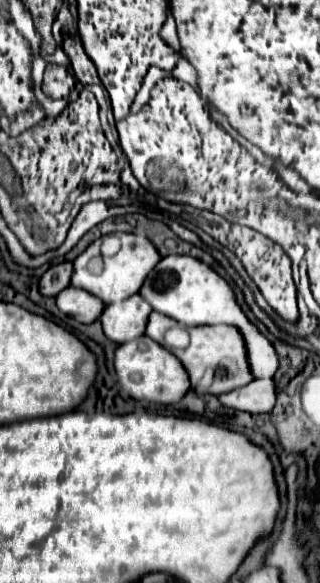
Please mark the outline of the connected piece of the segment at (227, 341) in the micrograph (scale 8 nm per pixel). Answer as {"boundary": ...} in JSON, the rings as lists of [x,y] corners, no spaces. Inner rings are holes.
{"boundary":[[[211,325],[211,327],[191,327],[191,345],[185,351],[179,351],[179,355],[175,355],[191,381],[191,387],[195,389],[199,379],[203,377],[207,367],[217,367],[217,377],[213,383],[213,395],[221,395],[227,391],[233,391],[249,381],[253,381],[253,377],[249,375],[247,363],[245,363],[245,343],[241,343],[241,333],[235,327],[229,325]]]}

